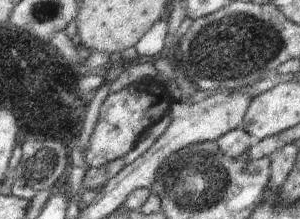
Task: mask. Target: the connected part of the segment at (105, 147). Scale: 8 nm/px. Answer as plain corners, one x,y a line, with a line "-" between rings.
142,78
116,93
104,94
104,102
100,105
96,127
90,135
88,149
84,153
85,163
90,168
101,168
124,158
139,142
140,135
152,126
170,110
174,99
170,96
165,86
159,84
154,78

